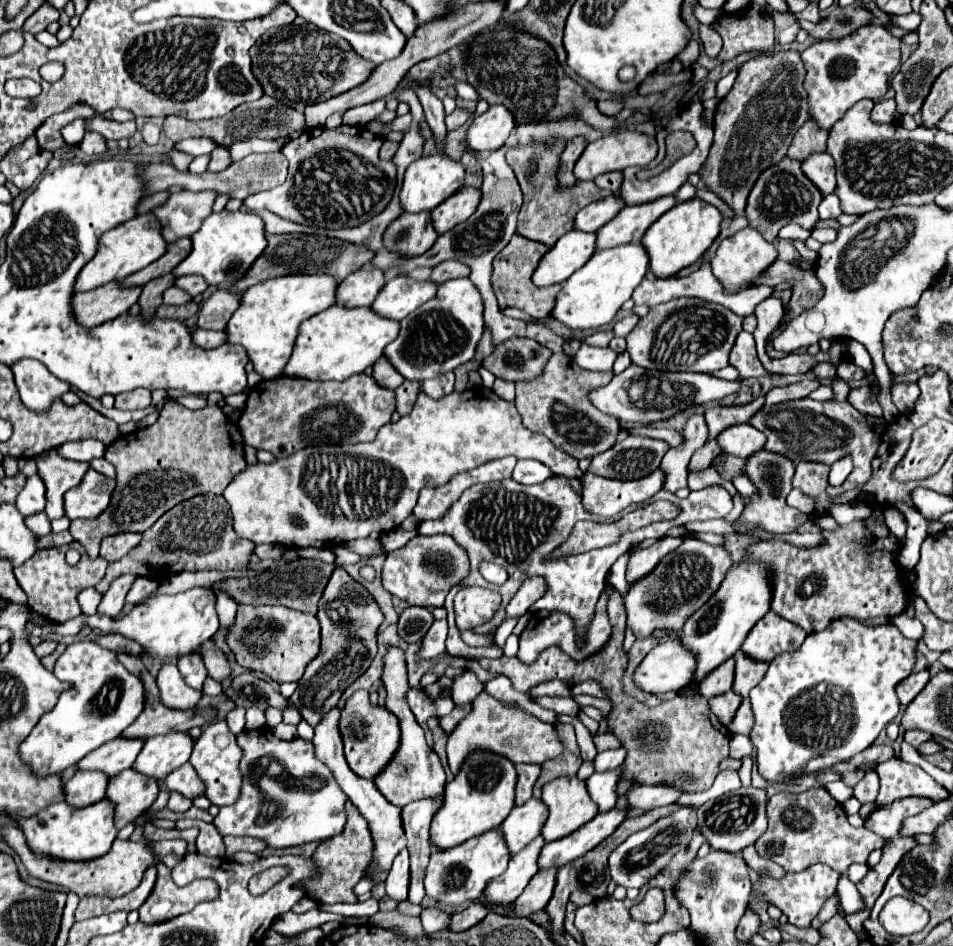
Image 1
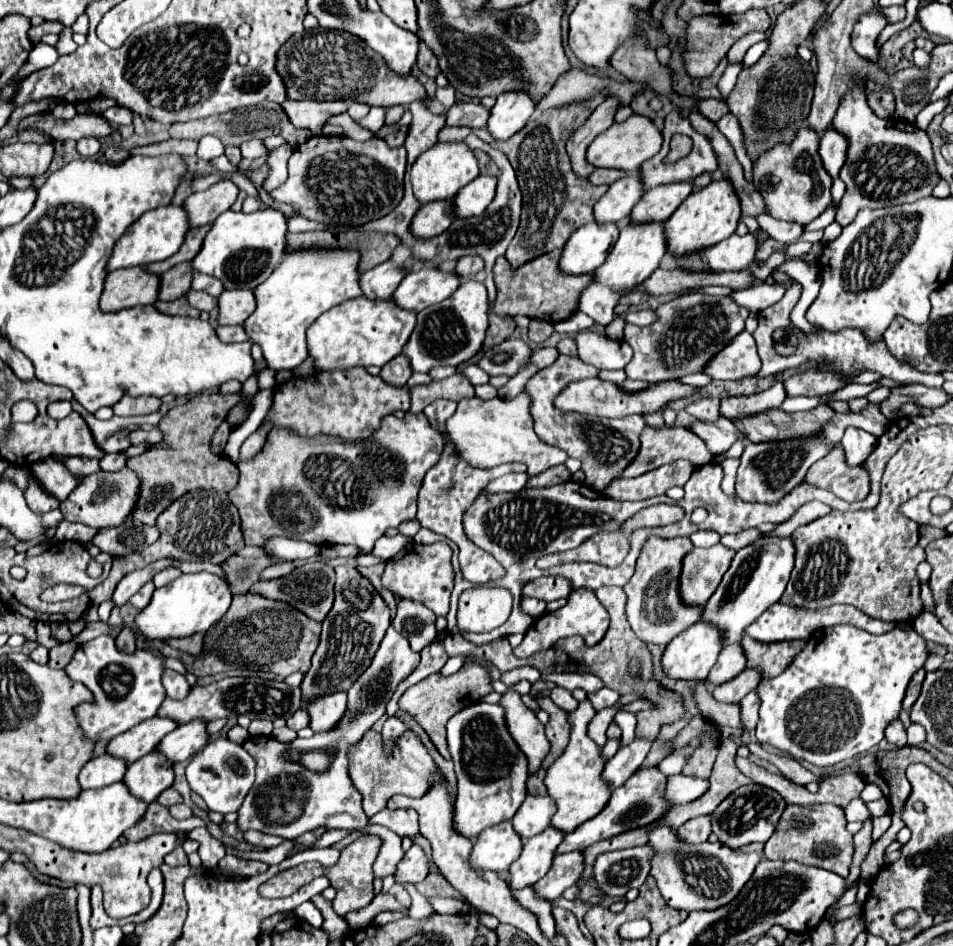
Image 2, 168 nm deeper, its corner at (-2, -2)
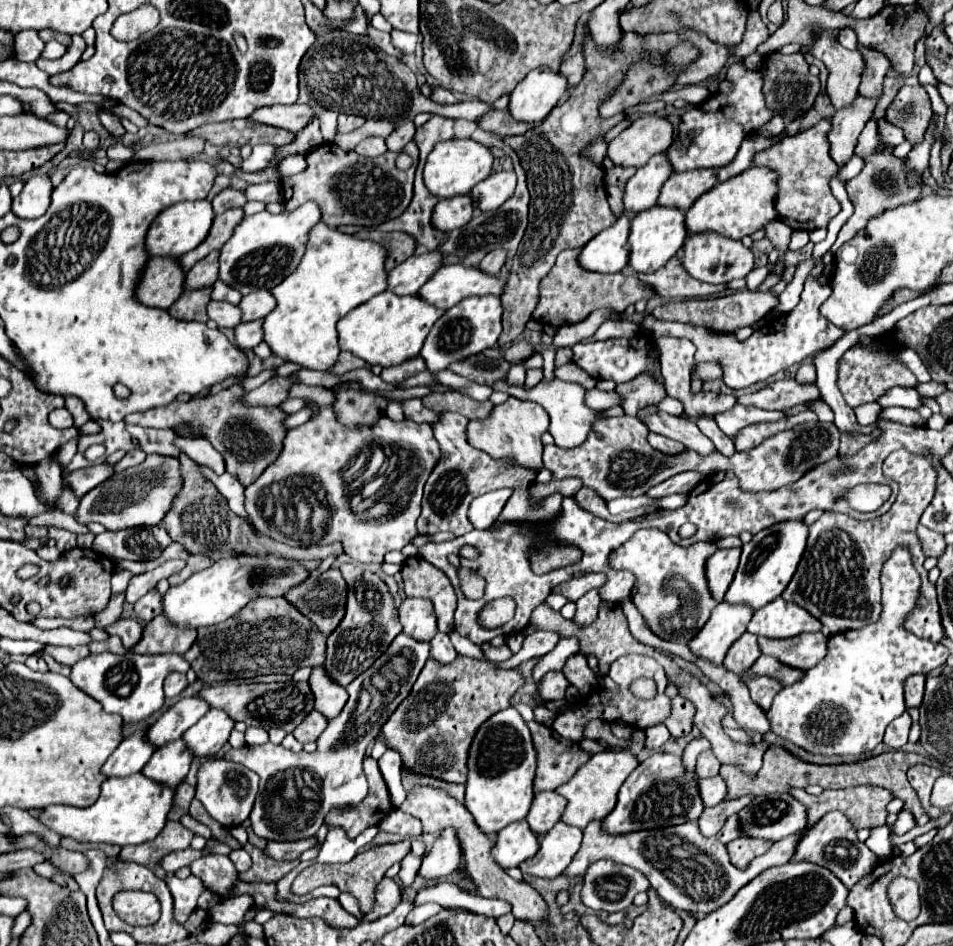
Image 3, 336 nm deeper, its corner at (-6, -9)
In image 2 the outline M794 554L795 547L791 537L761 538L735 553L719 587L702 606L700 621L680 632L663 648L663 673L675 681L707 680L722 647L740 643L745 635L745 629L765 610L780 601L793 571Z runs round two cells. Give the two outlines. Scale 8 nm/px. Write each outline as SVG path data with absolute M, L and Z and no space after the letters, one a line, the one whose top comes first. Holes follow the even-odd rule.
M791 537L761 538L735 553L719 587L702 606L700 615L700 622L715 626L720 632L722 647L740 643L745 629L765 610L780 601L793 571L794 554L795 547Z
M698 621L675 636L663 649L661 668L667 677L675 681L704 681L707 680L709 671L711 671L719 653L721 653L721 634L715 626Z

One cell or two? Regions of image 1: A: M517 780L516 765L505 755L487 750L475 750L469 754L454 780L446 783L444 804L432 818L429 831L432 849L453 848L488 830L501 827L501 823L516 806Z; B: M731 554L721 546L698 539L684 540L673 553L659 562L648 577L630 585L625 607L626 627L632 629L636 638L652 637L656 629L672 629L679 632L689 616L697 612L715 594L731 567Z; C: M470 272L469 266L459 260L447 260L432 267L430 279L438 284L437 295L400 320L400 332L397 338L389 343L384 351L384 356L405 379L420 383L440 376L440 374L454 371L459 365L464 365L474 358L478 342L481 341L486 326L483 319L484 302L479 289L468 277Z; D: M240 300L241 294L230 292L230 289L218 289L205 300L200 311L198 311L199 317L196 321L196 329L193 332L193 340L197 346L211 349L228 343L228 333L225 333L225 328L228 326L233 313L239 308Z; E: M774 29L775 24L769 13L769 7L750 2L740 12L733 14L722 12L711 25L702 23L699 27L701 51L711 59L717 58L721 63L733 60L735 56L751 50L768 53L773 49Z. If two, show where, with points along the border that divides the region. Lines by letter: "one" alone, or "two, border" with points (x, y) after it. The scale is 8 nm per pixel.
A: one
B: one
C: two, border (467, 277), (461, 276), (446, 279), (438, 285)
D: two, border (196, 327), (210, 329), (224, 331)
E: two, border (709, 26), (721, 38), (718, 58)

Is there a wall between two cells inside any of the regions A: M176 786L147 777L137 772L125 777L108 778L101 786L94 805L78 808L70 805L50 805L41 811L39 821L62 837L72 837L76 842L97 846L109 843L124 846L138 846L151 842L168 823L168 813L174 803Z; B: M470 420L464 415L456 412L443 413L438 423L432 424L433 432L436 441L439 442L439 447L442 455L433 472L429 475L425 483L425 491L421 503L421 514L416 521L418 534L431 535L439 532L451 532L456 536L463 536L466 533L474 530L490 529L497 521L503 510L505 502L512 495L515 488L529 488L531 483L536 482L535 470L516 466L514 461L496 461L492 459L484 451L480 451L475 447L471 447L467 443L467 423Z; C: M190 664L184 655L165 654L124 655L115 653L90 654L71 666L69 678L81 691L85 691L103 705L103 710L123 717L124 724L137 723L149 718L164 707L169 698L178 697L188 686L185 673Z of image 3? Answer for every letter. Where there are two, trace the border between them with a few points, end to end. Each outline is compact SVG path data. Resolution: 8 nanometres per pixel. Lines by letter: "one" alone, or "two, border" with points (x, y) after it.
A: one
B: two, border (512, 489), (498, 488), (476, 497), (467, 511), (467, 518), (473, 528)
C: two, border (184, 674), (174, 671), (164, 679), (163, 696), (165, 698)

